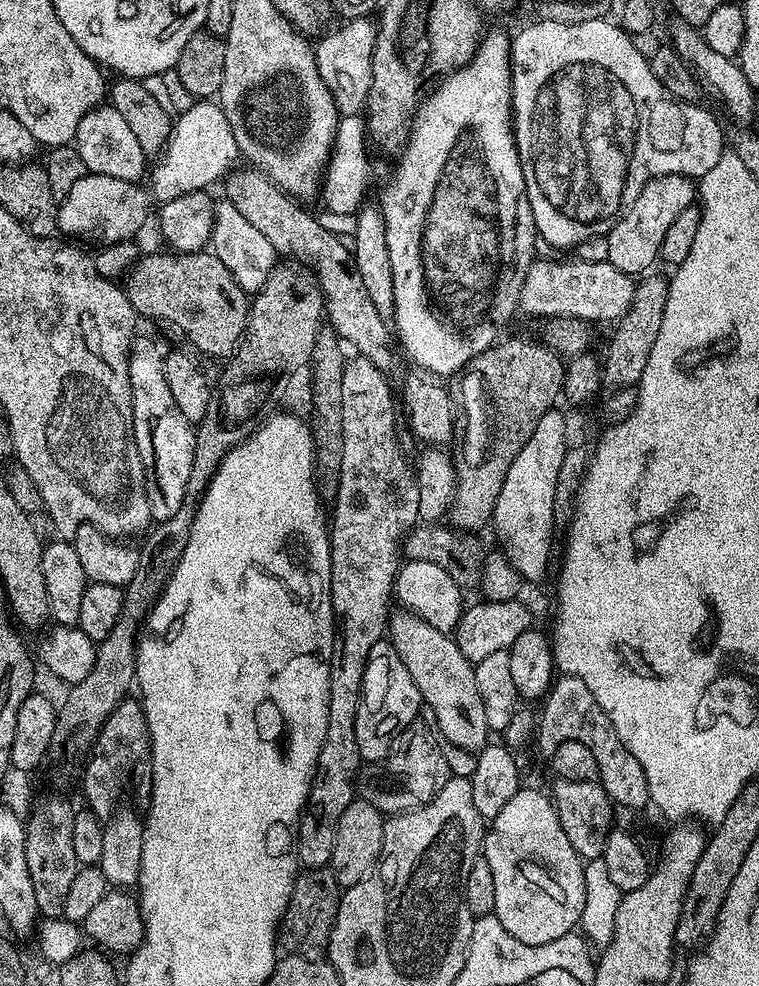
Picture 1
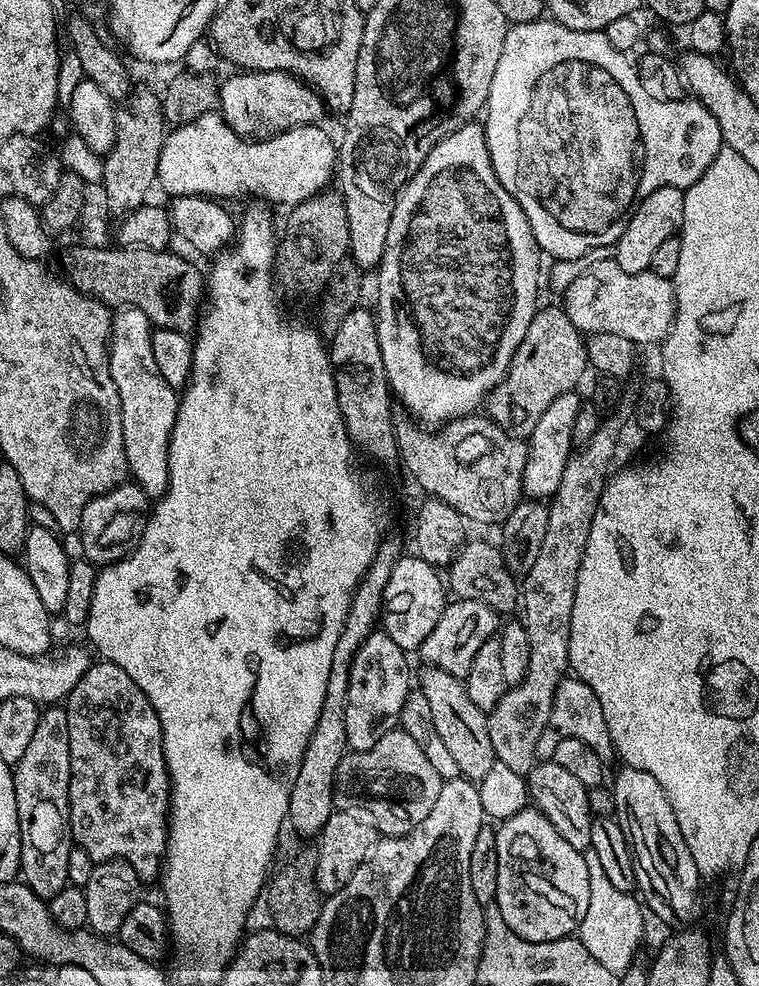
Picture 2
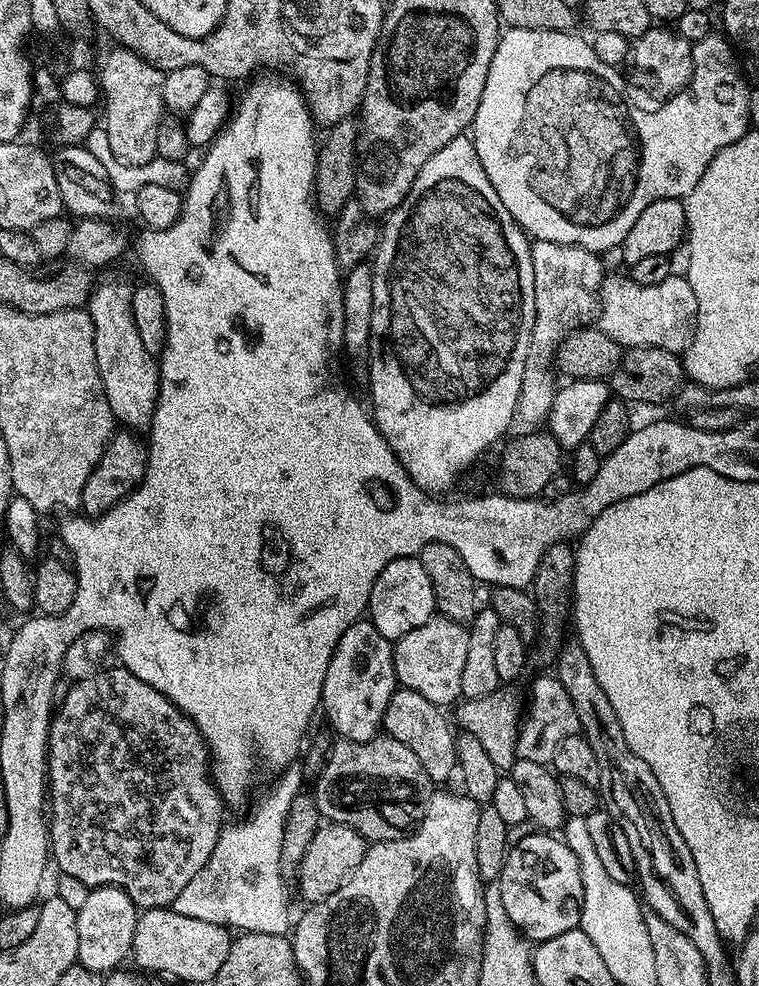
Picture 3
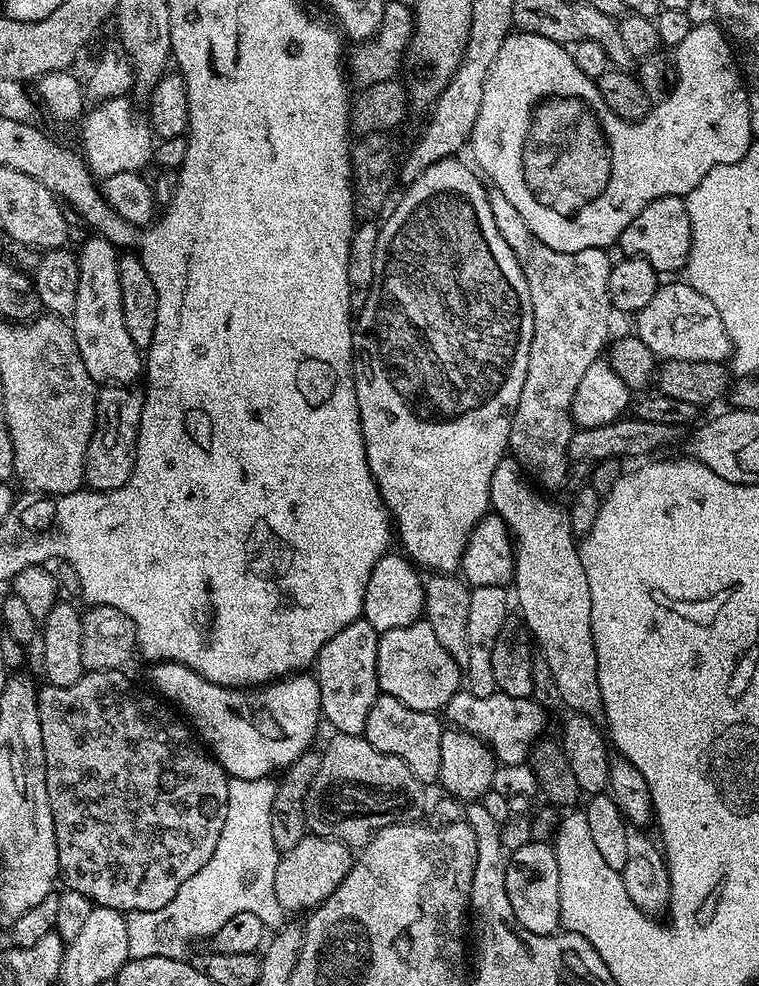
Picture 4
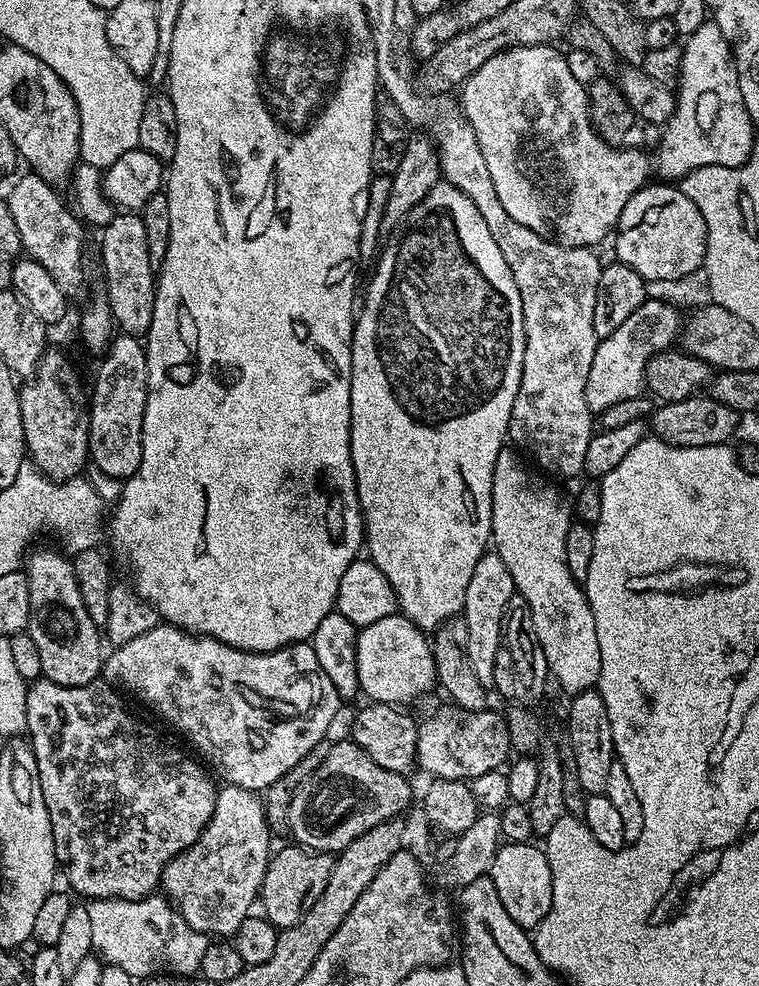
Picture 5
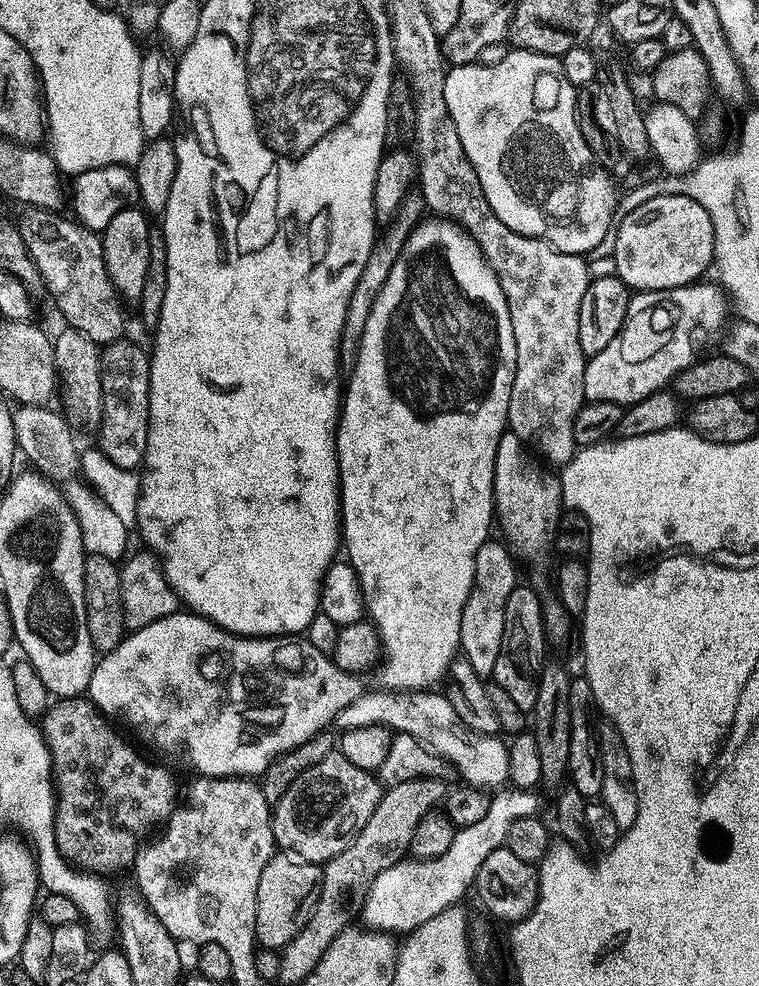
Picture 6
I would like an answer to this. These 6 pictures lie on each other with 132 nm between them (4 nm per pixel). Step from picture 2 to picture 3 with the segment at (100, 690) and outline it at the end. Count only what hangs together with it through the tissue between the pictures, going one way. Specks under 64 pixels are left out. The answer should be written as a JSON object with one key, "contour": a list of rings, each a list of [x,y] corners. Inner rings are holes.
{"contour":[[[123,666],[112,667],[105,667],[104,671],[85,680],[75,681],[66,694],[65,701],[55,709],[52,724],[48,728],[46,792],[50,797],[48,826],[50,856],[61,873],[78,878],[78,881],[84,883],[88,889],[118,887],[136,903],[137,909],[166,908],[176,901],[178,894],[182,894],[182,889],[190,883],[190,878],[194,878],[194,874],[198,874],[198,870],[202,870],[208,864],[210,854],[220,837],[222,825],[225,823],[226,801],[210,775],[208,745],[205,744],[200,731],[196,729],[195,722],[189,720],[177,704],[170,703],[162,693],[154,690],[154,686],[142,682],[142,678],[130,674]]]}

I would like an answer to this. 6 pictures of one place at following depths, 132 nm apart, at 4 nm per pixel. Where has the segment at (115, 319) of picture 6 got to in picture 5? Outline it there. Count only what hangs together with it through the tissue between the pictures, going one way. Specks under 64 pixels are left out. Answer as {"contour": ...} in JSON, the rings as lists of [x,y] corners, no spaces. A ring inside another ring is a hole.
{"contour":[[[27,175],[6,193],[10,218],[14,218],[14,226],[18,226],[21,249],[44,266],[62,292],[72,298],[84,284],[84,272],[80,269],[80,263],[84,260],[85,225],[71,207],[68,209],[60,201],[60,196],[56,193],[59,191],[53,185],[46,183],[41,176]]]}

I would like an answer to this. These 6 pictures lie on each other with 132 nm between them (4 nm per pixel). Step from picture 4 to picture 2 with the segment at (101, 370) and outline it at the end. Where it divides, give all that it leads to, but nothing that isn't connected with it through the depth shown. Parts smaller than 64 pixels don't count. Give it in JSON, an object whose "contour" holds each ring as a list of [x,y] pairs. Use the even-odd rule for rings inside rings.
{"contour":[[[121,307],[112,318],[110,363],[120,395],[122,438],[128,472],[135,483],[146,486],[149,493],[156,494],[168,483],[168,439],[176,417],[178,392],[162,378],[154,362],[152,331],[142,310]]]}

